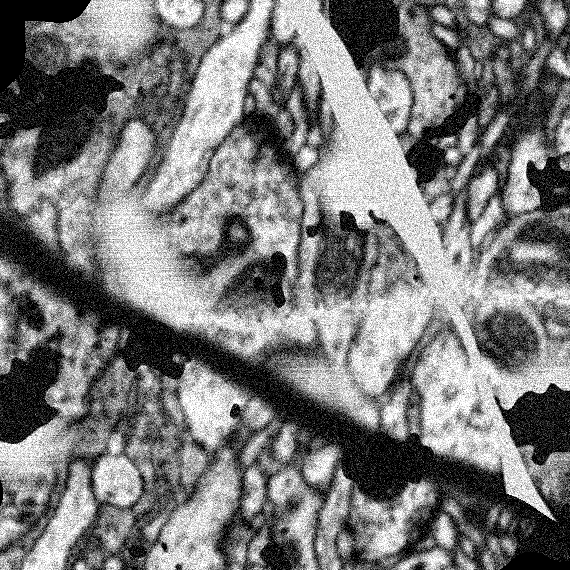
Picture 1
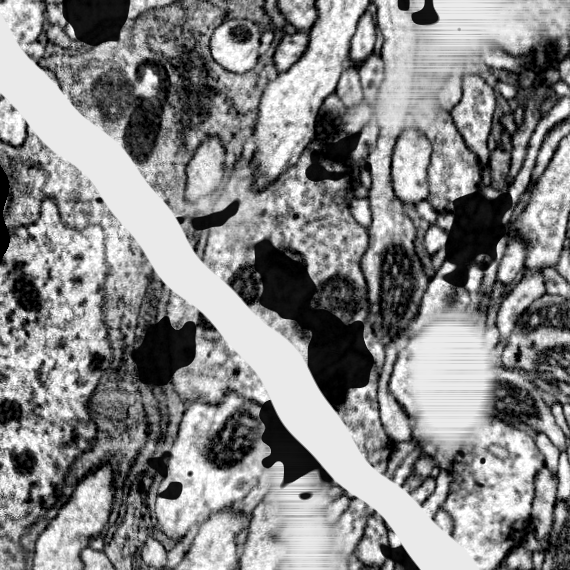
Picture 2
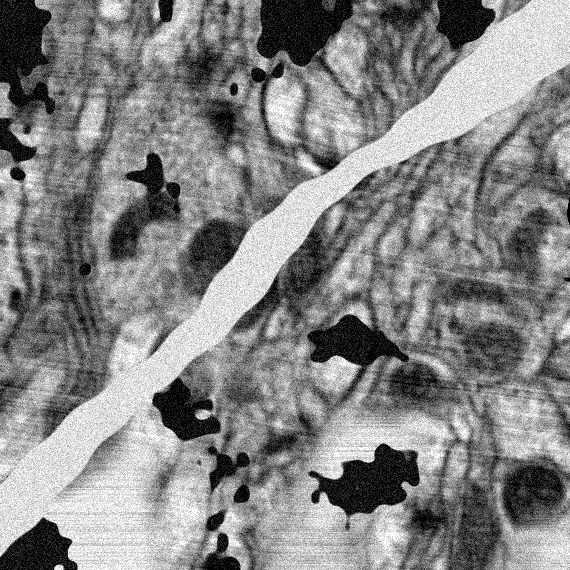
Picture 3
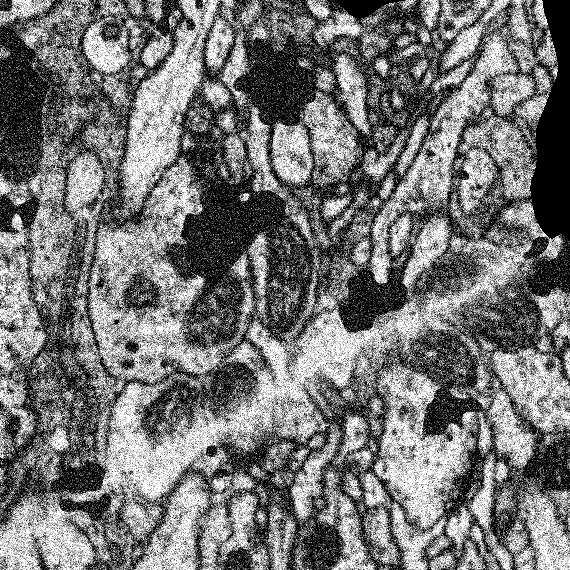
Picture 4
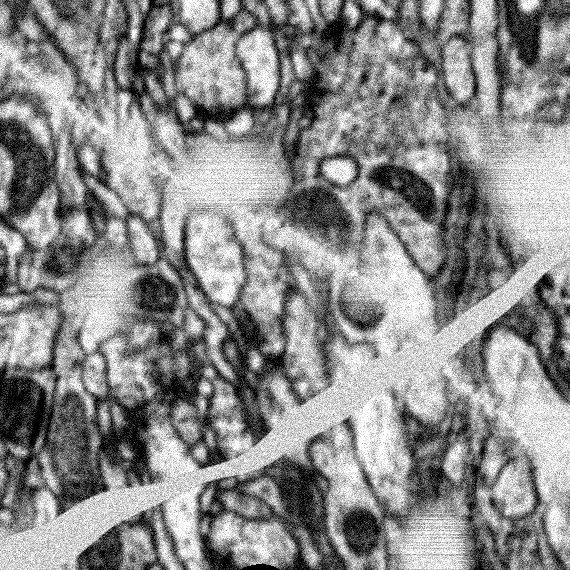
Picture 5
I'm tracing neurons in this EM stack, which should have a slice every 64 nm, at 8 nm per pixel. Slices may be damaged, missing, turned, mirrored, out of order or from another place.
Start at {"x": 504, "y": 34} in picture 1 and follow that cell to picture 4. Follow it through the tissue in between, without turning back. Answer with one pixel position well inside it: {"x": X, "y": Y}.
{"x": 382, "y": 67}

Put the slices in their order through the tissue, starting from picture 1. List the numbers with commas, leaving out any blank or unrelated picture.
1, 4, 2, 3, 5

